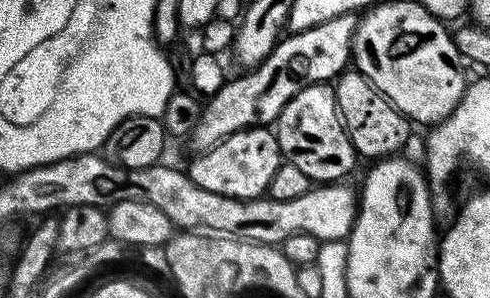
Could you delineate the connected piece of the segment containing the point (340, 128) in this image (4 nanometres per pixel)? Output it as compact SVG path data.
M317 82L296 92L296 96L292 96L292 100L288 100L280 112L276 133L283 159L300 168L311 183L337 183L345 179L342 177L353 168L356 161L354 145L342 122L333 85Z

